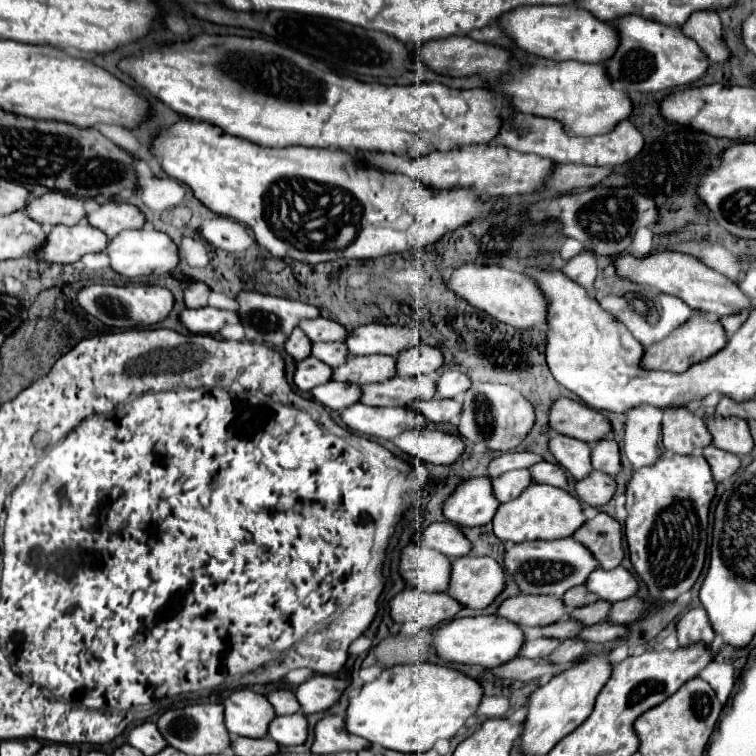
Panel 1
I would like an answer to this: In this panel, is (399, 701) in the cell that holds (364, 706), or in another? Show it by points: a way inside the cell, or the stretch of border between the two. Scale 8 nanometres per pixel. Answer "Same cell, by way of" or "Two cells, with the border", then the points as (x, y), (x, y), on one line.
Same cell, by way of (368, 711)

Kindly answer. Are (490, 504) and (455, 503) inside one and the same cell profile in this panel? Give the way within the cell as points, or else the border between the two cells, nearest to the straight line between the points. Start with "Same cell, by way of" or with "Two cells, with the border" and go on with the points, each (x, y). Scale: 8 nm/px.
Same cell, by way of (470, 491)

